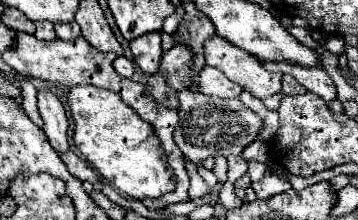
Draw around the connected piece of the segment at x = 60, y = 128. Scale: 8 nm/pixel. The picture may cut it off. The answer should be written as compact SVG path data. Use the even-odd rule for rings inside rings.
M48 90L38 92L38 110L44 120L44 132L58 154L68 152L68 118L64 104Z

